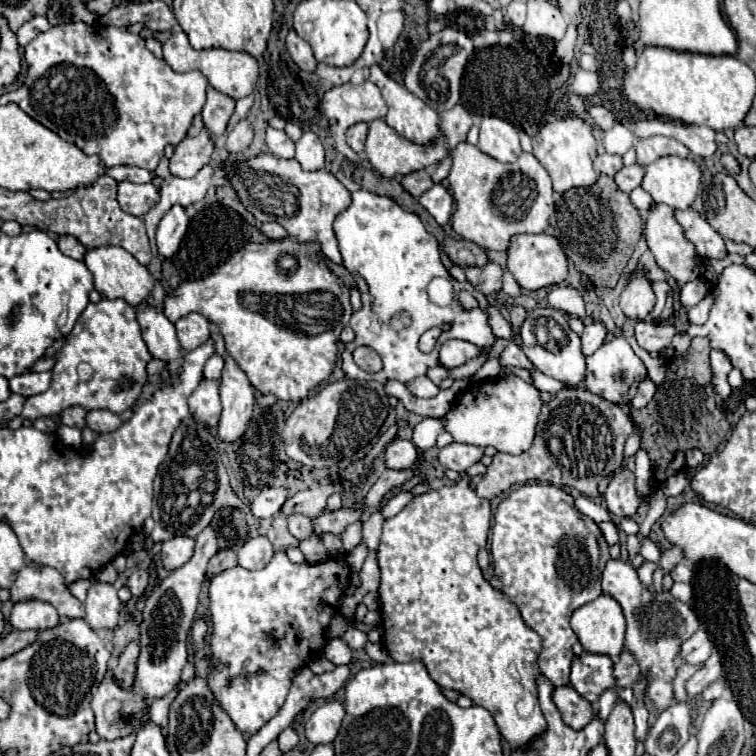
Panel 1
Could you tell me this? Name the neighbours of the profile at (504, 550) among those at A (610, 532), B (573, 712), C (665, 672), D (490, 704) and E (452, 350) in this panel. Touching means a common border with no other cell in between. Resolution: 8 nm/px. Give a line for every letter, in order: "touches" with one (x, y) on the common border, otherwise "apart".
A: touches (601, 535)
B: touches (562, 685)
C: touches (602, 574)
D: touches (528, 627)
E: apart

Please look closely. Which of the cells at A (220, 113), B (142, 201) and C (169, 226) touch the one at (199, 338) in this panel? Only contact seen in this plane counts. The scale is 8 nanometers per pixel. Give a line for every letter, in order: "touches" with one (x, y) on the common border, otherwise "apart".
A: apart
B: apart
C: apart

